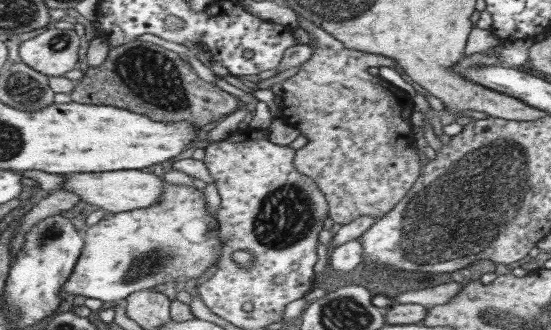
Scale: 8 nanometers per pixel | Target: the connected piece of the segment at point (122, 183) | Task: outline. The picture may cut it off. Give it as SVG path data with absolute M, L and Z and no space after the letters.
M124 169L95 173L63 174L62 189L76 193L85 203L97 205L112 213L121 213L134 209L143 209L160 202L163 178L141 170Z

